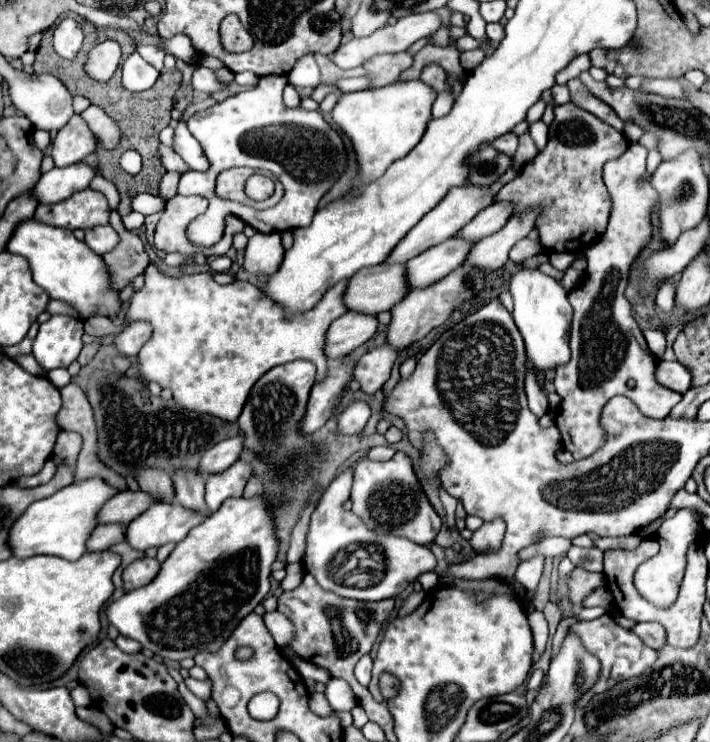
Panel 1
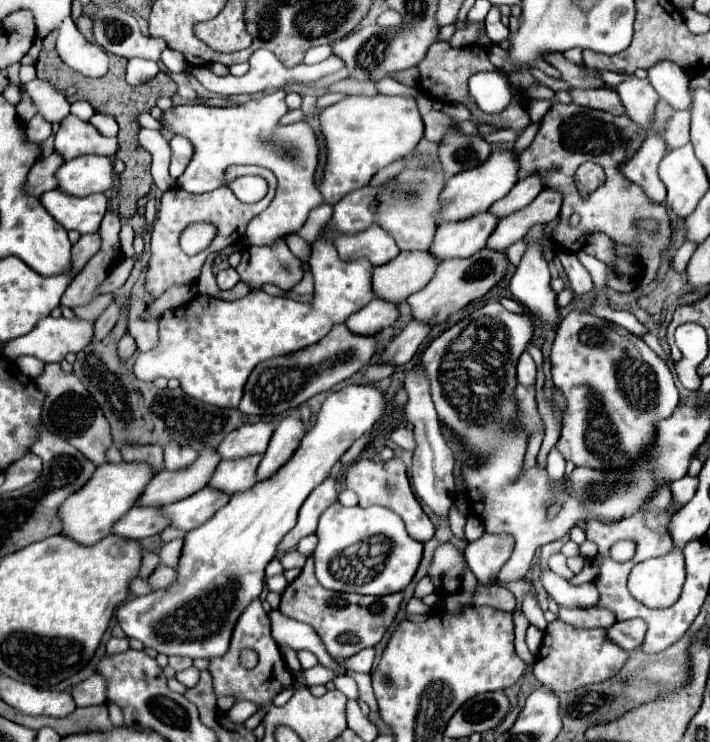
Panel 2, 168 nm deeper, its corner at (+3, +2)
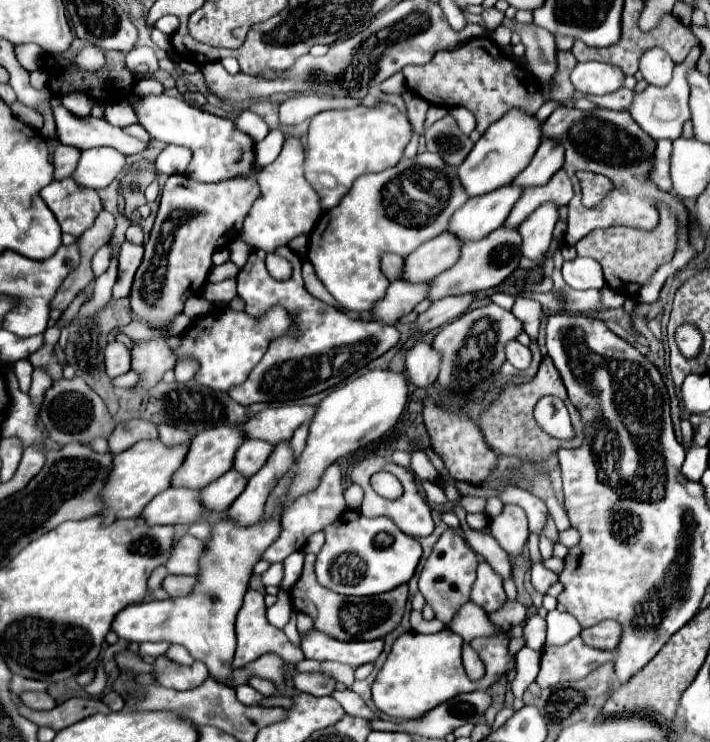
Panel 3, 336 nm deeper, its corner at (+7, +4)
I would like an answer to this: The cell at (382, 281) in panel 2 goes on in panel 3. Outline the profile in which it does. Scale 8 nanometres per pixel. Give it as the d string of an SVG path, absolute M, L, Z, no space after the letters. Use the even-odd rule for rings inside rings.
M442 232L440 236L418 246L410 256L406 256L404 280L410 282L430 282L444 270L452 268L460 258L462 240L452 232Z

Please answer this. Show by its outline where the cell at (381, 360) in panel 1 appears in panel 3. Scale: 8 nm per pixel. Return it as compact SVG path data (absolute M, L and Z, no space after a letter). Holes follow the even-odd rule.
M460 294L460 296L446 296L442 300L436 300L432 308L418 316L416 328L426 332L430 328L438 328L442 324L452 322L454 318L462 316L476 300L476 294Z

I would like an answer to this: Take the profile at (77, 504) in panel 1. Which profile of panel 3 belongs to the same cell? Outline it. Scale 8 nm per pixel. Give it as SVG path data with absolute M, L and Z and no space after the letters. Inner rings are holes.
M156 438L156 440L140 440L130 450L116 454L112 476L108 478L108 484L104 486L104 490L100 492L102 500L106 502L106 510L102 512L104 524L110 524L116 518L138 516L156 494L170 488L172 476L182 466L188 454L188 448L190 448L190 440L188 444L166 446L166 444L160 444L160 440Z

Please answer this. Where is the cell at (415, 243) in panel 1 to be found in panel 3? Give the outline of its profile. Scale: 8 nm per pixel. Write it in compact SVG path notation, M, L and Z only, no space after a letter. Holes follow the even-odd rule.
M516 108L508 110L482 134L482 138L474 144L468 158L458 166L458 176L468 196L480 196L510 184L522 172L522 168L528 166L540 142L542 142L542 122L538 122L534 116L522 110Z

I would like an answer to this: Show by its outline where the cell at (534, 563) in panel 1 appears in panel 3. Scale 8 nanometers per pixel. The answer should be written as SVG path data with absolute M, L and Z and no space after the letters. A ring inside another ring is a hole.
M532 616L524 626L524 638L528 648L542 652L544 640L546 640L546 620L540 616Z

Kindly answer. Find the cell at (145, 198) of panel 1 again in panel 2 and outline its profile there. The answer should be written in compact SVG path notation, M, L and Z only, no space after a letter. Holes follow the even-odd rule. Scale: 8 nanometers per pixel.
M122 224L121 231L119 234L121 246L122 246L122 254L126 258L133 258L135 262L141 259L141 255L137 255L133 248L133 240L134 240L135 232L131 226L127 226L127 224Z

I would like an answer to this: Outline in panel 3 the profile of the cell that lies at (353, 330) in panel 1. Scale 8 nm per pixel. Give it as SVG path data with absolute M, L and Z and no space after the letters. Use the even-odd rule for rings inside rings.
M398 280L392 282L384 300L376 304L374 308L374 318L386 324L396 324L404 314L412 312L414 306L422 300L428 298L428 286L430 282L408 282L408 280Z

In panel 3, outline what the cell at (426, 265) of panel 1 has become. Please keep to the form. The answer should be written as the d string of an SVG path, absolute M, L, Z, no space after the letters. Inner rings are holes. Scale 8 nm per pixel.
M516 184L496 188L482 196L472 196L460 210L454 212L448 230L462 236L462 242L480 240L506 222L520 196L522 188Z

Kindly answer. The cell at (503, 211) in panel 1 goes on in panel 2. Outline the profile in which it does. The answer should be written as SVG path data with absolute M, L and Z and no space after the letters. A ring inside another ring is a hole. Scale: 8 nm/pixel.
M530 176L526 180L520 180L504 198L494 202L488 212L498 218L506 218L506 216L514 214L516 210L528 206L540 194L540 190L542 190L542 182L538 176Z

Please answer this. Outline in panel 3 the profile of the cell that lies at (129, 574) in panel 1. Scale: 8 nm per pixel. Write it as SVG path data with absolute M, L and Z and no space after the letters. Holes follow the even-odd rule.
M168 576L164 580L164 590L170 596L188 596L196 586L196 576Z

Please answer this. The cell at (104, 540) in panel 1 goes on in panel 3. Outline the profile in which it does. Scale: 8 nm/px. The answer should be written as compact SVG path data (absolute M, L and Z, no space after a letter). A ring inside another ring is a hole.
M168 488L156 500L144 508L142 516L148 524L192 524L202 518L204 506L200 502L200 490Z

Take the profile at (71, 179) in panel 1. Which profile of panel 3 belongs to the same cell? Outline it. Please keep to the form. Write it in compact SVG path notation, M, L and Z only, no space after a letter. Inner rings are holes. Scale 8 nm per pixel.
M90 148L82 152L82 158L72 174L72 178L84 186L102 190L124 170L126 154L114 148Z

